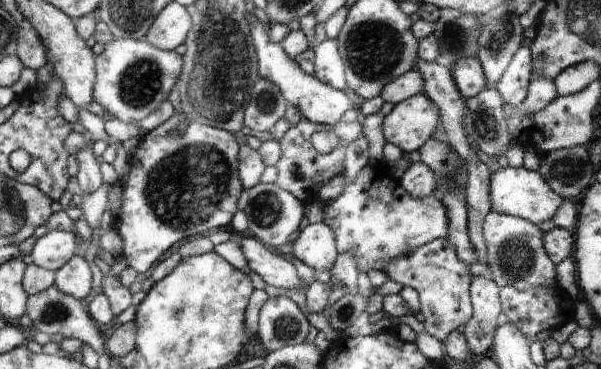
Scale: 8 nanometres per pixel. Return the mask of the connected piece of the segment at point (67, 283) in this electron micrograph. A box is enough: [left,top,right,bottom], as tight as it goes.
[55,256,92,300]

